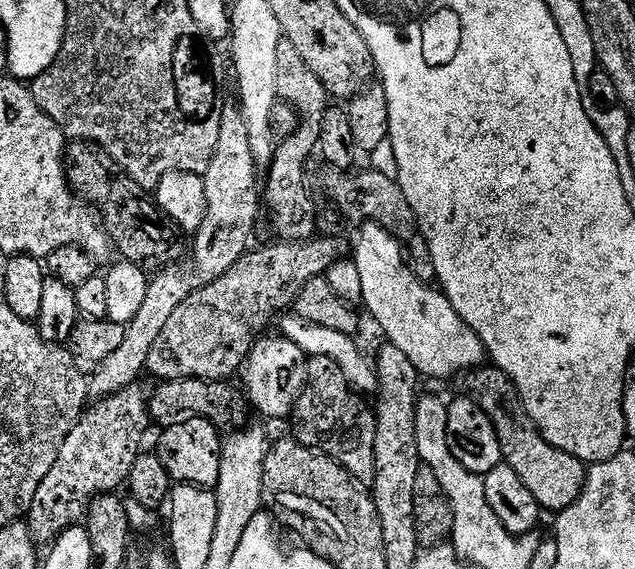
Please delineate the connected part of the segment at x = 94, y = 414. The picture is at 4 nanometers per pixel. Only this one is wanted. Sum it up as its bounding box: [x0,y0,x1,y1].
[27,384,151,543]

